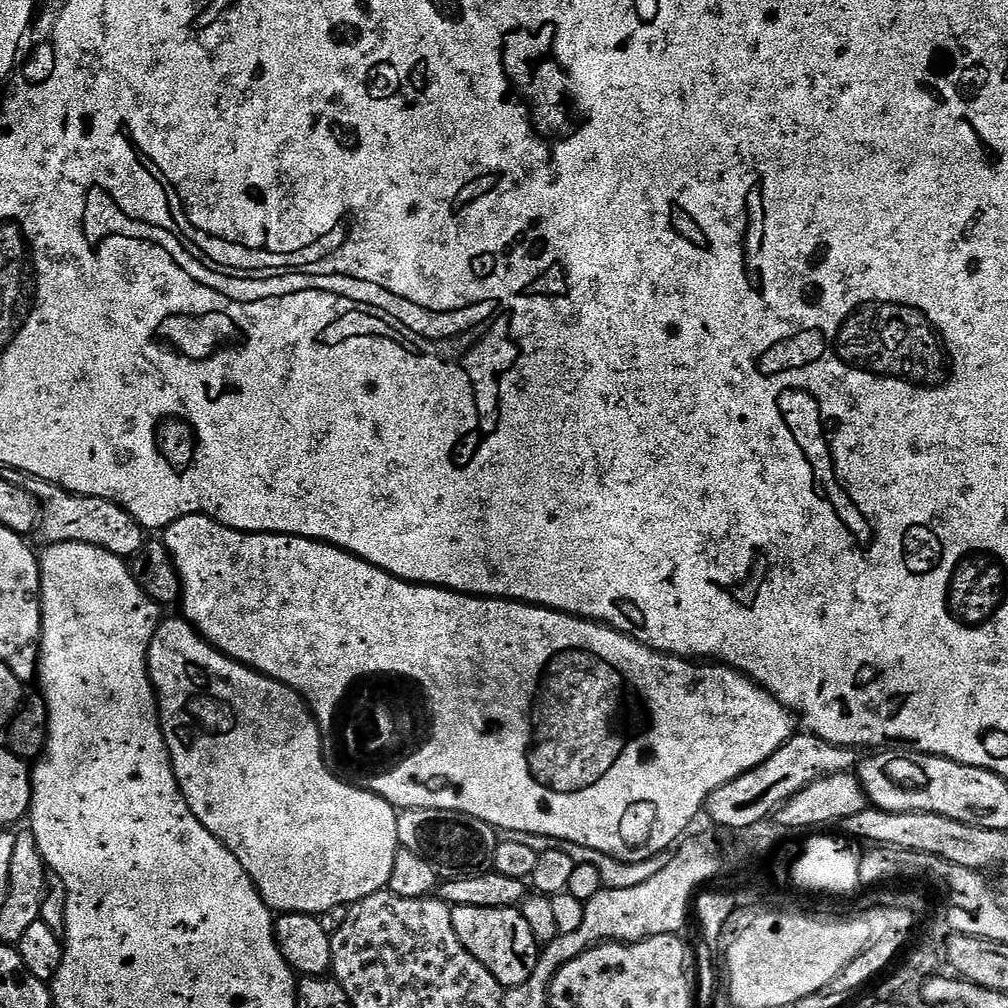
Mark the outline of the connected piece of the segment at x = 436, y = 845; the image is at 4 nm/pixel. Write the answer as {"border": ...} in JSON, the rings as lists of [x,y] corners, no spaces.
{"border":[[[406,808],[398,815],[398,838],[401,848],[410,850],[410,854],[418,854],[418,858],[426,858],[444,880],[493,871],[498,832],[491,824],[482,822],[482,818],[474,818],[474,814],[462,814],[458,810]]]}

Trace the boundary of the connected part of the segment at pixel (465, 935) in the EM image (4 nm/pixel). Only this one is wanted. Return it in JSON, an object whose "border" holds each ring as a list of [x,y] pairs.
{"border":[[[458,906],[452,908],[452,917],[454,930],[462,946],[466,946],[466,950],[470,950],[470,954],[474,954],[474,958],[478,958],[478,962],[482,962],[482,966],[486,966],[486,970],[490,970],[494,978],[498,978],[505,990],[526,982],[526,978],[534,974],[541,945],[537,944],[534,934],[530,934],[526,918],[516,908]]]}

